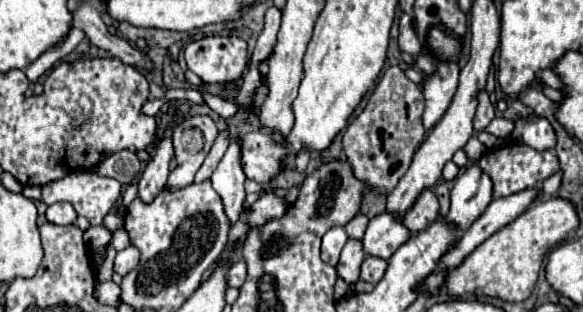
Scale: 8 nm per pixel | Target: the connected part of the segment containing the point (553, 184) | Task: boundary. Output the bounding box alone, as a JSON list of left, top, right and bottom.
[538,171,561,198]

